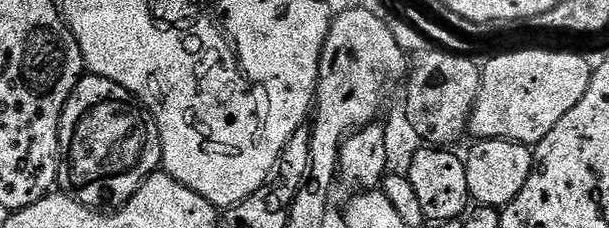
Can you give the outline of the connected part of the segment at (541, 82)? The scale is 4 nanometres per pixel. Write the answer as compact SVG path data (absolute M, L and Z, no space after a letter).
M518 50L515 54L504 52L493 65L482 70L482 90L478 93L478 102L474 105L469 133L475 139L507 138L509 142L536 144L560 124L560 120L588 92L592 66L589 66L578 54L565 54L562 50Z

